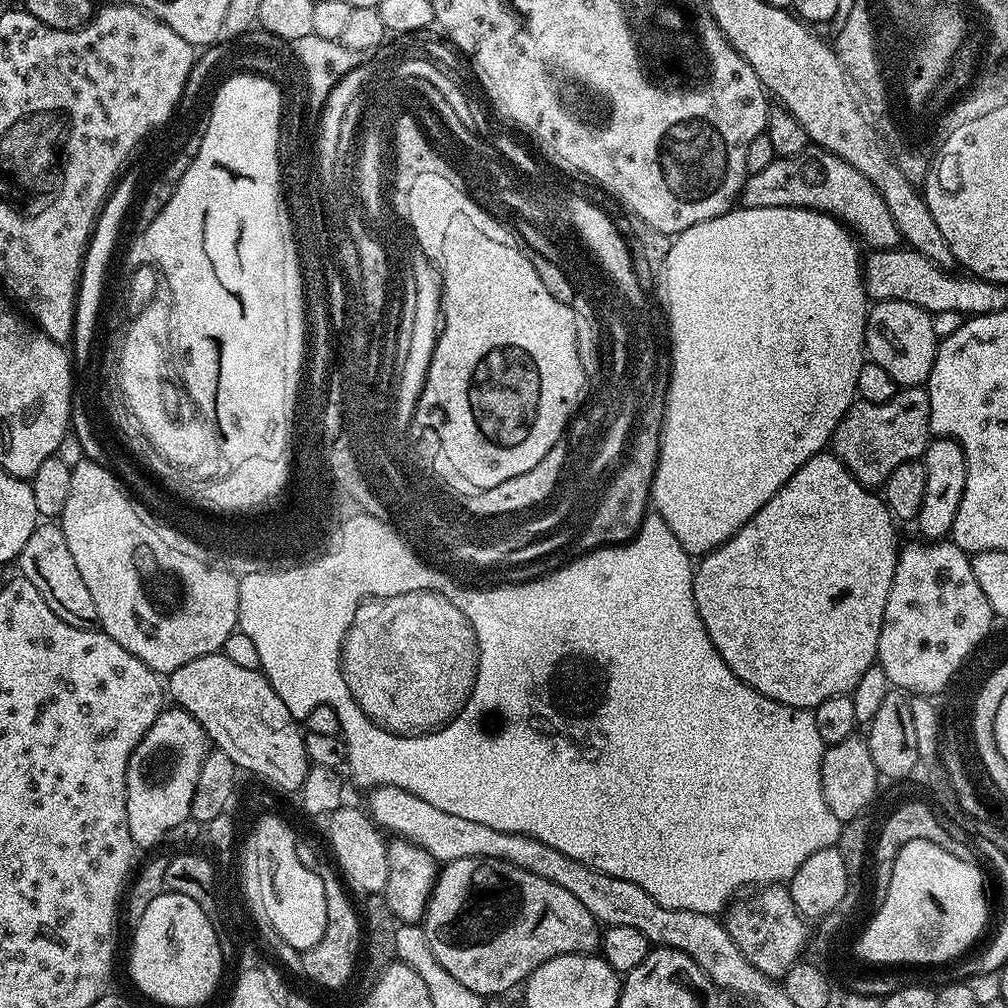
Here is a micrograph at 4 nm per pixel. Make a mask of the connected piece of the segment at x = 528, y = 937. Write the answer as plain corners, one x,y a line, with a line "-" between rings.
458,858
443,865
422,925
443,969
483,998
503,997
503,992
510,991
515,984
516,987
523,985
528,976
534,974
542,962
550,962
550,958
579,952
592,954
602,944
601,925
570,890
562,890
562,886
554,886
554,882
546,882
546,878
530,874
530,870
522,870
522,866
498,858

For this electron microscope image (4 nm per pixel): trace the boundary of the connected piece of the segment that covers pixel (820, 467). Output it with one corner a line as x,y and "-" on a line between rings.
831,451
820,452
814,458
807,460
796,473
776,491
774,498
750,518
735,534
722,546
718,546
712,552
707,553
695,565
692,581
694,582
694,602
698,606
698,614
706,626
706,634
710,634
710,642
714,642
714,650
722,654
722,662
734,670
746,686
758,690
766,698
770,698
779,704
785,704
791,708
807,708
814,710
826,698
846,696
858,686
858,678
866,674
868,668
877,663
876,651
878,650
878,638
882,618
886,614
886,598
890,598
890,582
894,582
894,570
898,555
898,543
896,544
897,521
887,504
873,489
859,484
846,470
846,466

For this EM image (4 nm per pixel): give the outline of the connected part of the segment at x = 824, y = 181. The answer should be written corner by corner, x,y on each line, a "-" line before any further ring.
809,146
796,156
777,156
766,170
753,172
744,179
739,203
746,208
815,208
835,216
872,250
894,248
901,243
894,218
890,218
886,202
870,178
824,148

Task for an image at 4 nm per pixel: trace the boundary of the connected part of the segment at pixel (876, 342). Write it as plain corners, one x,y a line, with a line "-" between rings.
877,301
869,309
864,340
865,353
871,363
882,366
899,387
921,387
927,383
940,341
934,334
931,313
913,303

